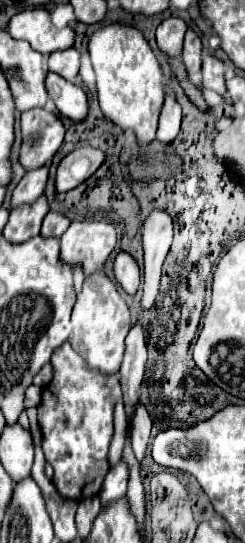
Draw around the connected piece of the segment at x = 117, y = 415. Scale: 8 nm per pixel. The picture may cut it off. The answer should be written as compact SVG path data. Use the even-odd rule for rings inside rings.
M119 401L114 408L114 434L109 447L109 463L111 466L120 461L126 440L126 413L122 401Z

